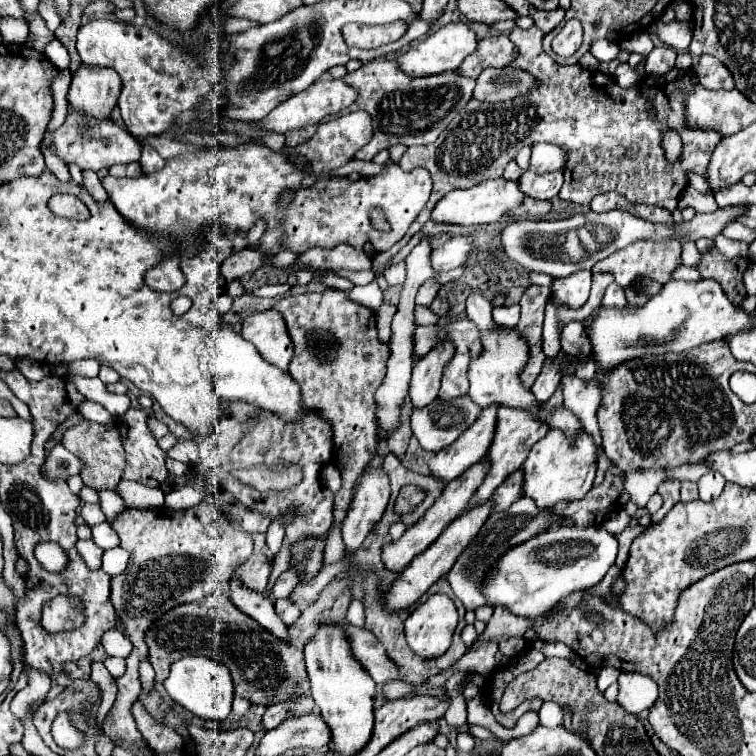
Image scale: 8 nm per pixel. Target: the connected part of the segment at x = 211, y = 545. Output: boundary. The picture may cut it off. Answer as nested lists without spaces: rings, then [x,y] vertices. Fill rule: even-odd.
[[[204,503],[180,511],[168,507],[126,509],[112,521],[112,529],[120,537],[120,547],[130,551],[130,561],[124,573],[112,577],[110,601],[136,651],[132,651],[132,655],[126,659],[126,673],[116,679],[118,695],[112,709],[112,721],[104,721],[104,731],[112,741],[116,741],[120,735],[120,739],[126,739],[126,743],[144,743],[140,739],[140,731],[136,729],[130,707],[142,691],[138,665],[148,661],[148,647],[144,641],[146,631],[166,611],[182,603],[198,601],[224,585],[238,561],[244,561],[252,555],[254,543],[250,533],[236,529],[226,517],[214,517],[214,511]]]

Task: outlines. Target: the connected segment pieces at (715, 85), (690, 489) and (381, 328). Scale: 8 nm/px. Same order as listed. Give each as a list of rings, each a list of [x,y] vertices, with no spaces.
[[[710,55],[700,57],[698,65],[694,65],[692,71],[698,75],[700,83],[706,89],[734,89],[732,75],[726,71],[726,67],[722,63],[718,63],[718,59],[714,59]]]
[[[691,481],[681,482],[680,500],[687,502],[696,499],[699,499],[697,483]]]
[[[382,303],[376,311],[376,323],[378,323],[378,337],[388,343],[390,341],[390,323],[392,323],[392,317],[394,317],[394,311],[396,307],[394,305],[388,305],[388,303]]]

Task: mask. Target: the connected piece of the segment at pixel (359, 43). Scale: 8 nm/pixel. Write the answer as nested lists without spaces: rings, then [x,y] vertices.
[[[348,23],[342,33],[348,45],[352,47],[362,47],[362,49],[372,49],[386,45],[390,41],[398,41],[406,33],[408,23],[390,23],[390,25],[356,25]]]

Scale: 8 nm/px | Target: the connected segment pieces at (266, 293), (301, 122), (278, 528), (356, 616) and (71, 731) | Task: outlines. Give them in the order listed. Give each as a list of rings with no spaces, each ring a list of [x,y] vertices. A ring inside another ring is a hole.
[[[265,284],[255,290],[253,294],[259,297],[275,297],[286,294],[292,287],[287,284]]]
[[[330,79],[330,81],[316,81],[314,85],[310,85],[308,89],[300,91],[298,95],[286,99],[284,103],[280,103],[270,115],[266,115],[262,121],[258,121],[256,125],[260,129],[266,129],[266,131],[274,131],[274,133],[286,133],[286,131],[292,131],[292,129],[302,129],[306,125],[314,125],[314,123],[320,123],[324,117],[328,115],[336,115],[340,113],[342,109],[350,107],[352,103],[356,101],[356,91],[342,83],[340,79]]]
[[[274,521],[266,531],[266,547],[270,549],[270,553],[274,557],[280,553],[282,541],[284,541],[284,525],[282,525],[282,521]]]
[[[352,601],[350,607],[348,607],[348,613],[346,613],[346,621],[350,625],[356,625],[356,627],[364,627],[364,605],[360,601]]]
[[[66,713],[56,717],[56,721],[52,725],[52,735],[54,735],[56,743],[60,747],[64,747],[64,749],[76,749],[76,747],[80,747],[84,743],[84,735],[76,727],[72,727]]]

